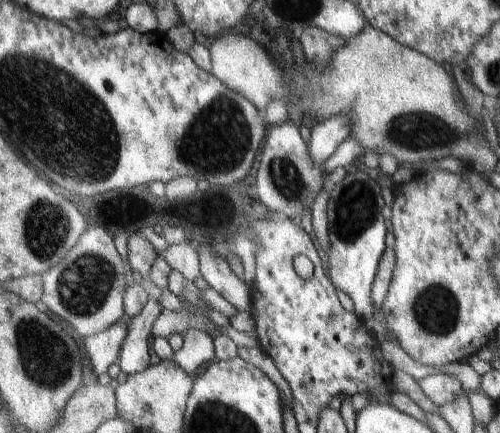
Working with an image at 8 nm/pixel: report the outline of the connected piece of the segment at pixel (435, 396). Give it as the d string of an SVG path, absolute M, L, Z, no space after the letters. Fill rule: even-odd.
M443 371L417 380L417 384L421 386L421 392L423 392L435 406L453 404L455 398L465 391L459 378L448 375Z

